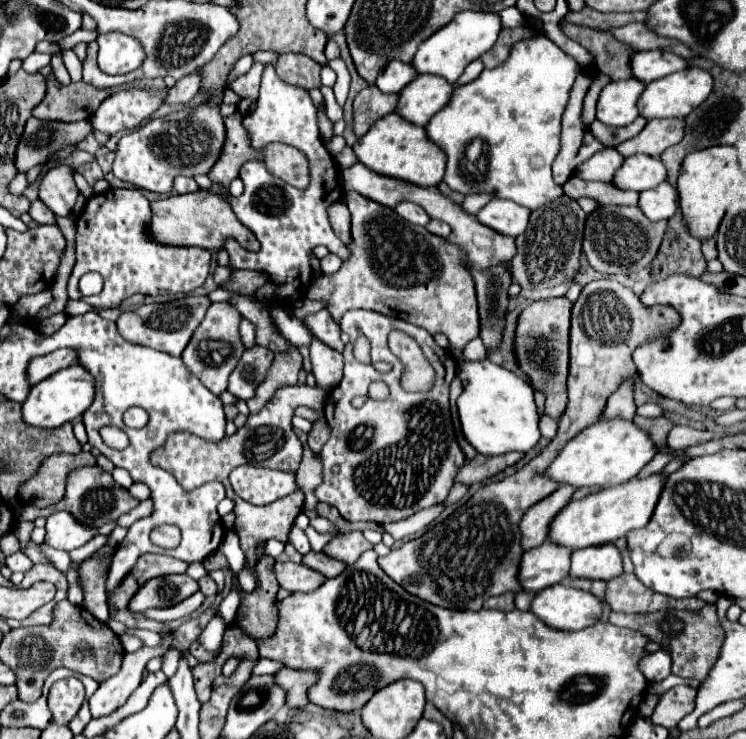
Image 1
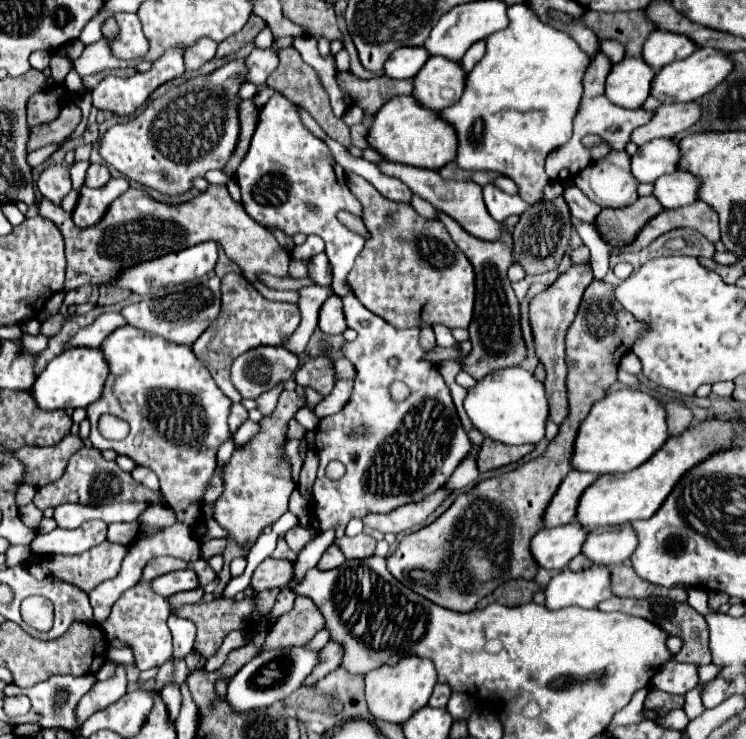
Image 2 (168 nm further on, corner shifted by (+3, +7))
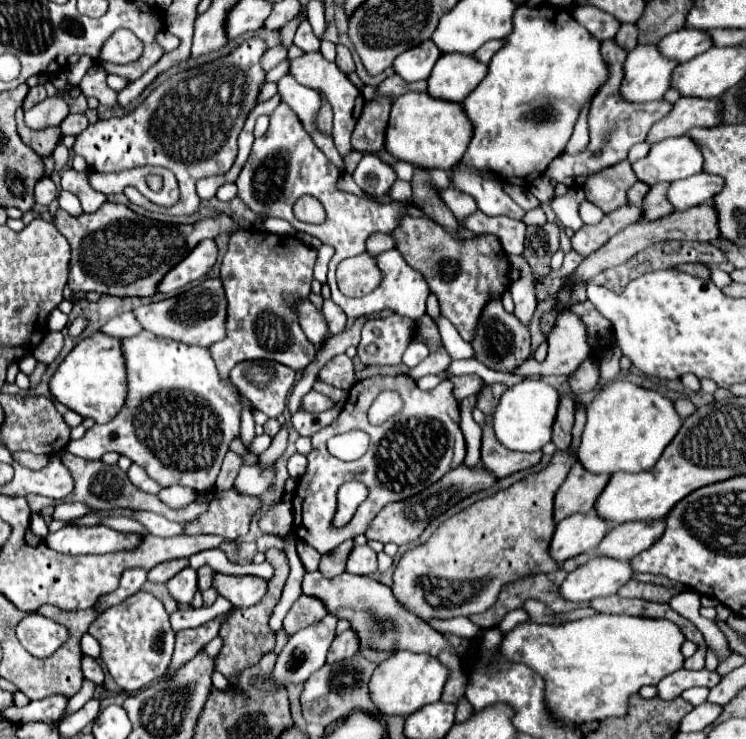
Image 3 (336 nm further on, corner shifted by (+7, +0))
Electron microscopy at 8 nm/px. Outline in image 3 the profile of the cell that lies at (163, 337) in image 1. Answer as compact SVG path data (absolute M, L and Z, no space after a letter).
M209 279L177 297L169 297L151 305L141 305L133 309L133 315L137 315L137 321L141 323L143 329L155 335L163 335L187 345L209 347L225 337L225 311L227 311L227 301L223 295L221 281Z

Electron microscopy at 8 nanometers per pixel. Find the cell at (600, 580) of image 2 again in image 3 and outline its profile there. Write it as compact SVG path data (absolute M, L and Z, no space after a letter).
M591 557L583 567L577 567L565 577L559 587L559 595L571 603L609 597L615 595L617 589L631 579L631 575L633 571L625 561L609 557Z

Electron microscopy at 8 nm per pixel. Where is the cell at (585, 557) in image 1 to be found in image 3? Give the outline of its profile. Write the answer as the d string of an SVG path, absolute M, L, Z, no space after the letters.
M631 521L615 525L607 531L603 541L597 545L597 557L613 557L619 561L629 561L641 551L649 549L665 531L665 521Z

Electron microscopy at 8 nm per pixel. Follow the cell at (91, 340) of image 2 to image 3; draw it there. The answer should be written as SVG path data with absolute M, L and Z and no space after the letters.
M123 313L113 317L109 323L105 323L101 329L101 333L109 335L109 337L117 337L117 339L125 339L125 337L133 337L141 331L141 325L137 323L137 319L133 317L133 313Z

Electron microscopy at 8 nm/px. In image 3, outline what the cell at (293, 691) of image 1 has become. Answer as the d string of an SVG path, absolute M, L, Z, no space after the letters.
M345 631L333 639L329 653L327 653L327 663L337 663L341 659L351 659L359 651L359 639L353 631Z

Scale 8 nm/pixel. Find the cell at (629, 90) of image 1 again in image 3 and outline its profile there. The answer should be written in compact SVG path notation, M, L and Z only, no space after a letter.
M637 45L625 61L625 75L621 81L621 99L627 103L647 103L647 101L657 101L663 97L663 93L669 89L669 77L671 71L677 67L675 61L665 59L659 51L657 45Z

